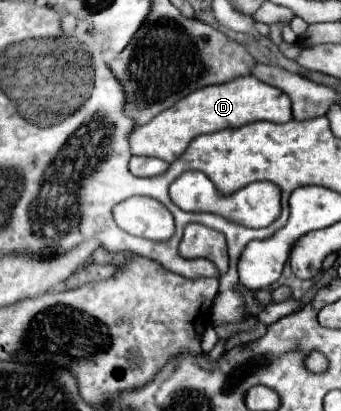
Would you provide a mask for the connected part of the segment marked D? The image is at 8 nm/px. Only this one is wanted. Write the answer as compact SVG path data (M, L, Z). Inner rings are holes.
M241 76L227 84L197 90L185 96L185 100L179 100L173 108L157 114L145 126L137 128L131 134L131 154L155 156L165 162L173 162L185 152L189 142L201 134L211 134L225 128L239 128L257 120L289 122L291 118L291 100L285 92L261 82L255 76Z

